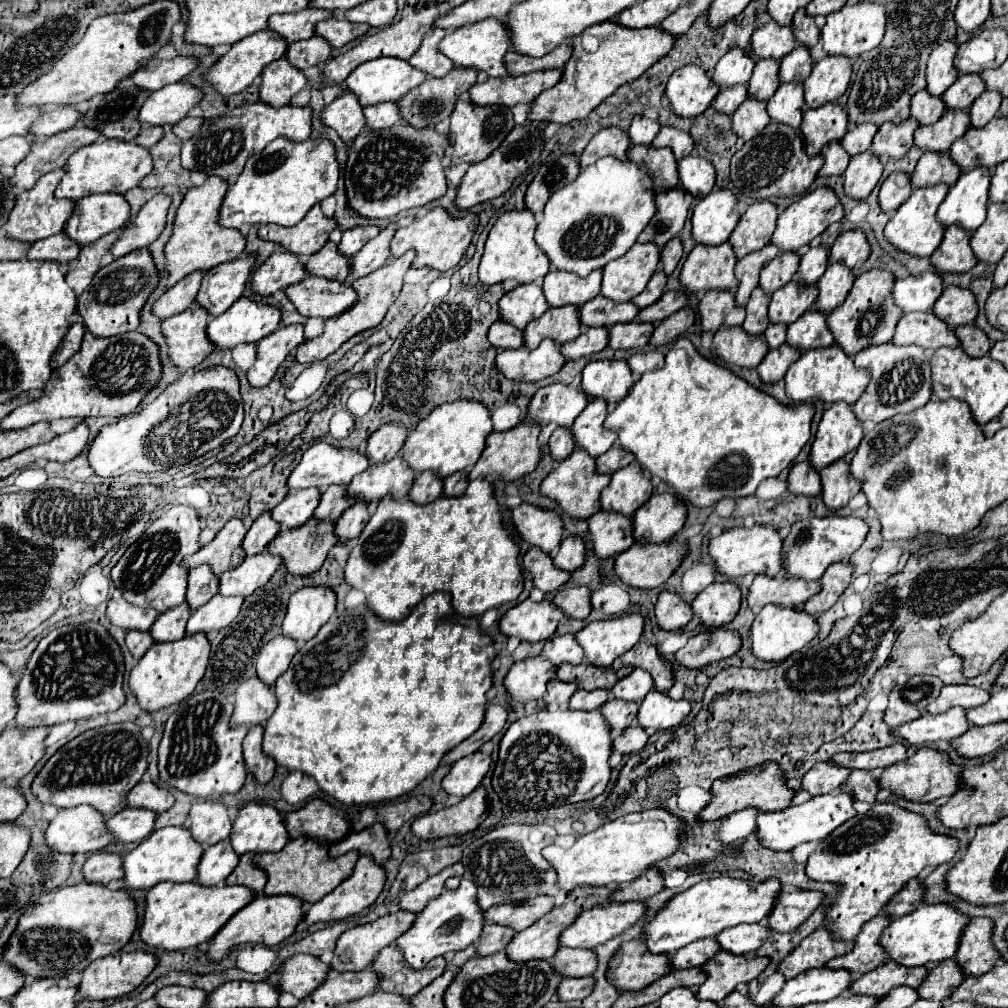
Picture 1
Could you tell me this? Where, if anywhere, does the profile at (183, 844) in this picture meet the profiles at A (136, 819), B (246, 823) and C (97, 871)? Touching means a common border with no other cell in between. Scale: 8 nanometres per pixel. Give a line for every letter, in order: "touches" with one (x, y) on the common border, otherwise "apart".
A: touches (147, 835)
B: apart
C: touches (121, 866)

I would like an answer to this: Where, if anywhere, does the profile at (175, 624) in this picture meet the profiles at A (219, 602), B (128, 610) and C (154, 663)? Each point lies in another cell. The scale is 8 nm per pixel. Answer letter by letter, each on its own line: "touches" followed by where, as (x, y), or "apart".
A: touches (186, 623)
B: touches (154, 622)
C: touches (162, 642)

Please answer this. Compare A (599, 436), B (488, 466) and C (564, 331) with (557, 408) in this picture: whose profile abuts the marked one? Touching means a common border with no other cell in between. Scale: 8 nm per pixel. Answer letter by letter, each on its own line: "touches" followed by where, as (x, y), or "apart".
A: touches (578, 415)
B: touches (532, 423)
C: apart

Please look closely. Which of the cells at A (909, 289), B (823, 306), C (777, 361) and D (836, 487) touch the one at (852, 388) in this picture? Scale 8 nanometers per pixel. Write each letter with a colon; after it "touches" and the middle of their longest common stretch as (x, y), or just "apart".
A: apart
B: apart
C: touches (790, 365)
D: apart

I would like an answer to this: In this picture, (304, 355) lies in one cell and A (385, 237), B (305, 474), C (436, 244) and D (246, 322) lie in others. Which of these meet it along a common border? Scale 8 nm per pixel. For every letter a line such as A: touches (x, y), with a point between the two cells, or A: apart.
A: touches (371, 271)
B: apart
C: touches (404, 253)
D: apart

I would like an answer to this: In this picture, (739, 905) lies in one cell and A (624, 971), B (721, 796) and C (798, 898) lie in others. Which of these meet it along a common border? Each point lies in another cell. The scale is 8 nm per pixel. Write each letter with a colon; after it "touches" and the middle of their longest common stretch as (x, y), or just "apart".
A: touches (653, 951)
B: apart
C: touches (774, 906)

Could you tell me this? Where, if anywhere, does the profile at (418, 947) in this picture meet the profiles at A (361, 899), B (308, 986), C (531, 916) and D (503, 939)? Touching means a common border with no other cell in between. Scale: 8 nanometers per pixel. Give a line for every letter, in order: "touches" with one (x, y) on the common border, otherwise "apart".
A: apart
B: apart
C: touches (484, 916)
D: touches (481, 933)

